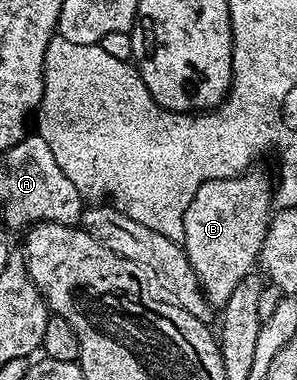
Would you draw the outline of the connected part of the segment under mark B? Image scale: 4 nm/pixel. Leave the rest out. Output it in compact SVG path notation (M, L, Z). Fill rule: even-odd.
M258 168L232 178L209 180L197 188L183 217L181 245L212 307L222 308L229 300L229 292L256 269L272 213L273 182Z

